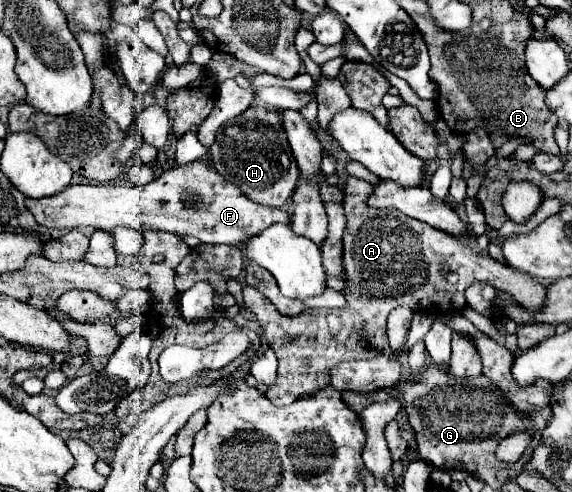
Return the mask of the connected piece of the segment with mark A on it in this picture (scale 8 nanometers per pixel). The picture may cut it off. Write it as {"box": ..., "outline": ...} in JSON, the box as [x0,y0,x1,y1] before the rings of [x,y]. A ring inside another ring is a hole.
{"box":[244,177,546,407],"outline":[[[350,177],[346,181],[346,189],[344,189],[344,199],[342,199],[342,207],[346,213],[346,231],[344,231],[344,255],[342,255],[342,267],[344,267],[344,275],[342,281],[346,283],[344,287],[344,299],[346,299],[346,307],[342,309],[306,309],[302,313],[302,317],[298,319],[289,319],[276,311],[276,308],[268,297],[264,297],[260,291],[252,289],[252,287],[244,287],[244,303],[248,305],[250,311],[254,311],[258,315],[258,321],[263,329],[264,340],[270,344],[278,359],[278,379],[276,383],[266,391],[266,397],[270,403],[284,407],[290,405],[292,401],[310,395],[312,391],[318,391],[322,387],[328,385],[328,377],[330,377],[330,369],[334,365],[338,365],[340,361],[350,361],[350,359],[368,359],[368,357],[394,357],[392,349],[388,347],[388,337],[386,337],[386,319],[388,313],[398,307],[410,307],[412,311],[426,311],[434,313],[434,315],[446,315],[458,309],[458,313],[466,307],[466,299],[464,299],[464,291],[472,285],[472,283],[488,283],[492,285],[496,291],[504,293],[506,297],[514,299],[516,303],[520,301],[520,305],[524,305],[524,309],[542,309],[544,301],[546,301],[546,287],[542,281],[530,277],[524,271],[506,267],[498,261],[494,261],[488,255],[482,255],[478,251],[472,251],[470,247],[466,247],[464,241],[430,227],[428,223],[416,221],[404,213],[400,213],[398,209],[376,209],[370,207],[366,203],[368,199],[368,189],[372,189],[370,183]],[[304,359],[310,361],[310,365],[304,365]]]}

